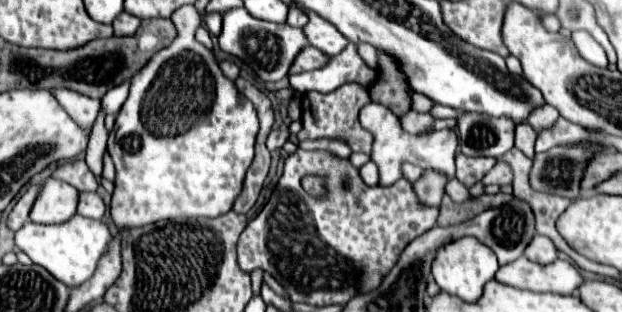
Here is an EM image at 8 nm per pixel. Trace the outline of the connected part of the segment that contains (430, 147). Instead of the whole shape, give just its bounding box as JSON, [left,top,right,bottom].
[360,102,458,186]

